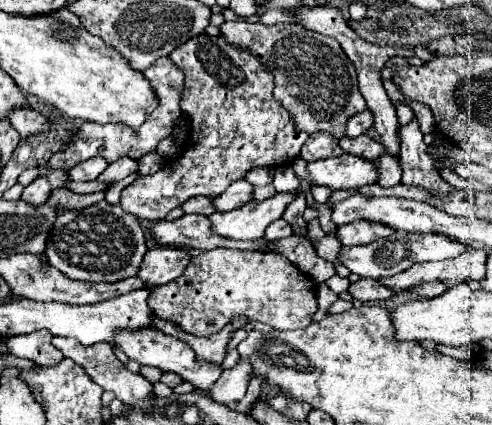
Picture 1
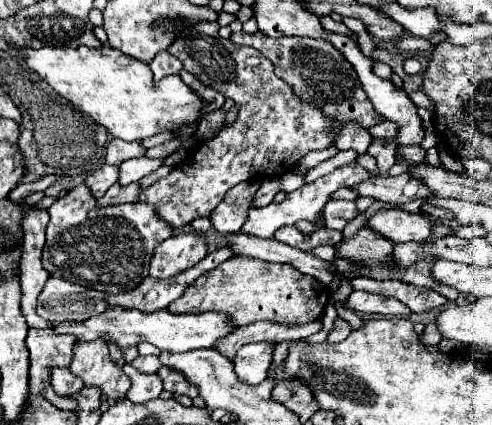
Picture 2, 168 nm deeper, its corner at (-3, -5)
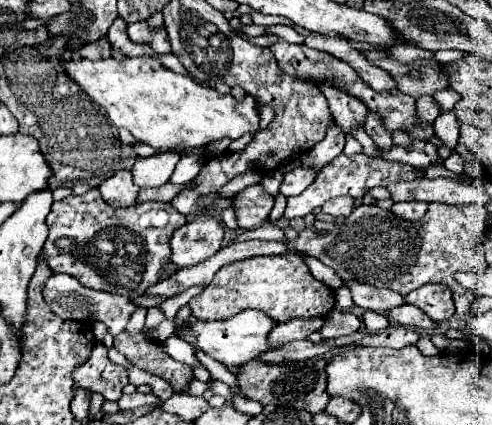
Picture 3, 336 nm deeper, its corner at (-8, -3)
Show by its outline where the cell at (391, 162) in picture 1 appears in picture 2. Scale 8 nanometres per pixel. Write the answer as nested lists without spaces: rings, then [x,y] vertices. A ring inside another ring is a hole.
[[[373,139],[373,143],[371,143],[371,147],[369,147],[369,155],[371,157],[375,157],[375,161],[377,161],[377,169],[381,171],[381,173],[387,173],[393,165],[395,165],[395,147],[397,147],[397,141],[395,139],[391,139],[389,141],[389,147],[381,147],[381,139]]]

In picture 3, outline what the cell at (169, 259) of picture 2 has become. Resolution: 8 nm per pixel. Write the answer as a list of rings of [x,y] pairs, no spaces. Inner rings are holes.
[[[218,215],[192,217],[172,235],[172,263],[178,267],[198,265],[220,251],[222,239],[224,227]]]

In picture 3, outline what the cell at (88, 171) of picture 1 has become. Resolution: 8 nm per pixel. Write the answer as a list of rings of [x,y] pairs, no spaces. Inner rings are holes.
[[[118,171],[110,179],[100,183],[100,193],[104,201],[112,207],[130,207],[136,203],[138,187],[132,183],[132,173],[130,171]]]

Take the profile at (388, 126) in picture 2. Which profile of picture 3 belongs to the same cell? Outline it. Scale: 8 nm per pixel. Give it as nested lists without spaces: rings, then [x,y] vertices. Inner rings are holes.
[[[422,95],[416,99],[416,109],[422,121],[426,123],[434,123],[434,119],[442,113],[442,109],[436,105],[436,101],[430,95]]]

